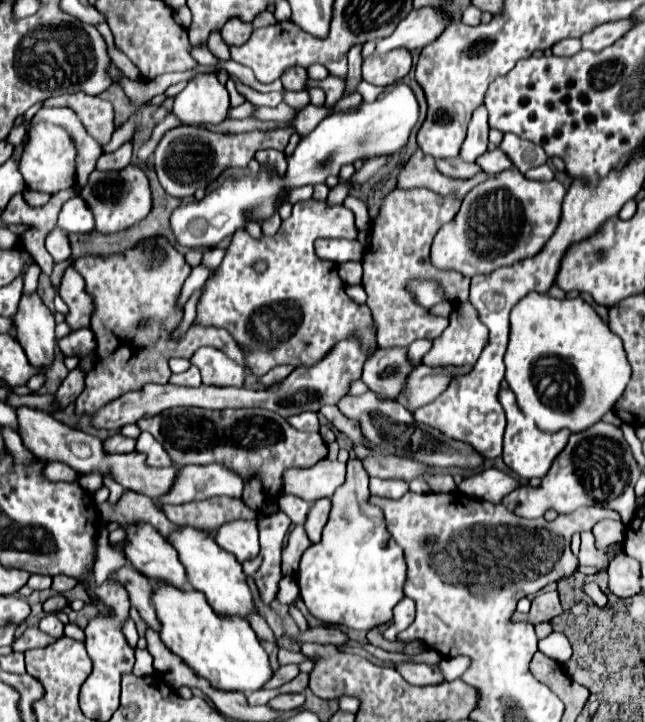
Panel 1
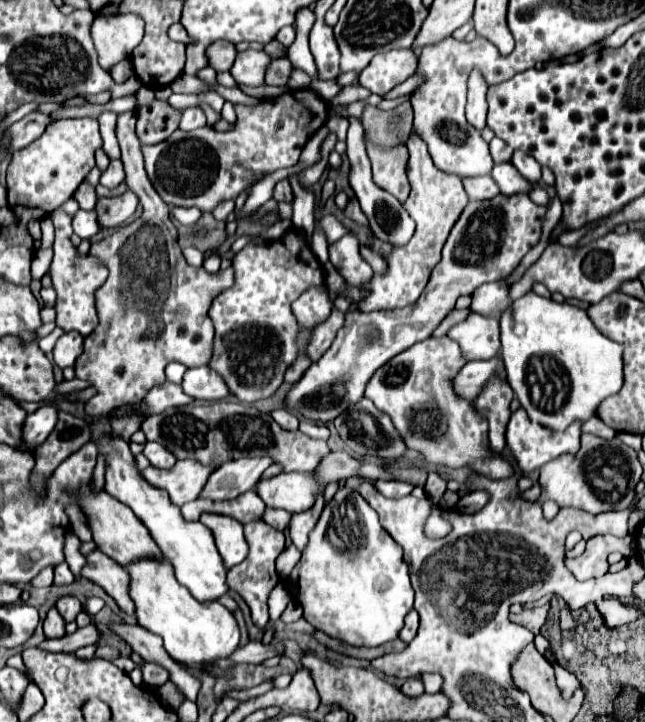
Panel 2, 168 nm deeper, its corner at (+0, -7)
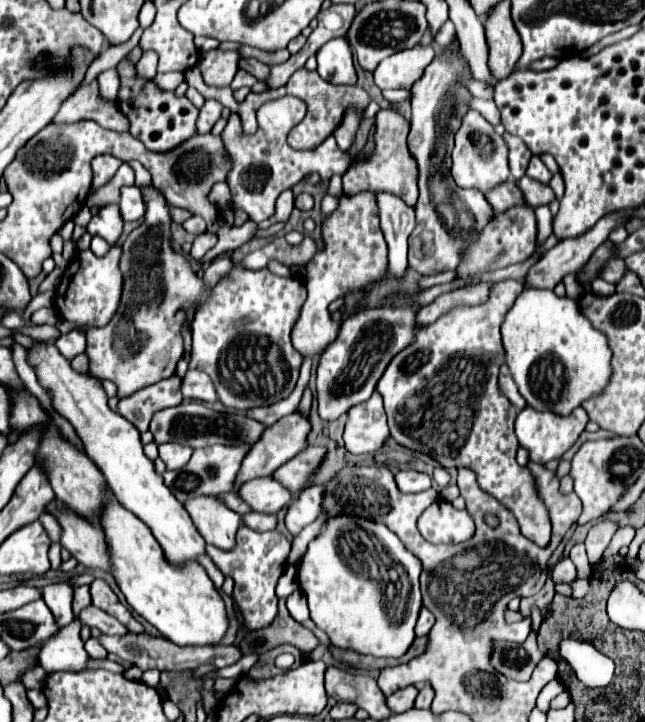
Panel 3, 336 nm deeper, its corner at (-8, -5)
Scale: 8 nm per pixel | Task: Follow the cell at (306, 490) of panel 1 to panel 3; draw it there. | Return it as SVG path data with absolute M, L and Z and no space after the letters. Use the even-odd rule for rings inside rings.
M259 477L243 483L237 489L237 495L247 501L253 511L259 513L277 513L295 499L291 491L287 491L281 483L271 477Z

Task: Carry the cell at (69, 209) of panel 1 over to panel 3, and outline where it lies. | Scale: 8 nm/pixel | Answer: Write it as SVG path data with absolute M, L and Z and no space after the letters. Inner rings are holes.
M107 205L99 209L87 225L89 235L101 237L109 245L117 243L117 239L121 237L121 231L123 231L123 217L119 213L119 205Z

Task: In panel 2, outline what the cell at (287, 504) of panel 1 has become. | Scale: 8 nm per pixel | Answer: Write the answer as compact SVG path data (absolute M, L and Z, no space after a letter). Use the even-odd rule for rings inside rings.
M267 509L263 519L277 529L287 529L287 523L291 521L291 513L283 511L283 509Z

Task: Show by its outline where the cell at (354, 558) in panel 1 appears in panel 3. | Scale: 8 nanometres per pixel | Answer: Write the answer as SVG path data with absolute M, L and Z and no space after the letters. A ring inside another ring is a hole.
M335 517L327 521L319 537L309 543L309 549L297 567L299 587L307 595L311 619L327 633L331 645L339 649L353 649L361 655L395 659L405 655L415 639L413 627L421 609L419 575L421 561L405 549L395 533L381 523L357 517Z

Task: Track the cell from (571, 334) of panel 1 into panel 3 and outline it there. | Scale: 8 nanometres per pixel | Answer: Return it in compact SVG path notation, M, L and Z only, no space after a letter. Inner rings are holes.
M525 289L507 313L501 325L501 337L507 355L507 367L511 369L511 375L519 385L519 393L523 395L527 405L537 411L569 415L587 397L601 393L609 383L611 349L607 345L607 337L601 331L593 329L593 325L579 311L577 301L569 297L557 297L549 289Z

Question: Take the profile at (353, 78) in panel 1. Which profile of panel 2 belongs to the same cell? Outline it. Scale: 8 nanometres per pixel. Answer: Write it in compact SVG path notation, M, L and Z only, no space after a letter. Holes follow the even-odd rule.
M349 117L349 131L347 131L347 155L349 155L349 161L351 161L351 173L349 173L349 183L351 183L351 189L361 205L361 211L365 213L365 217L369 219L369 225L373 229L373 233L391 243L391 245L405 245L413 231L415 231L415 223L413 219L407 215L407 211L403 209L403 205L387 191L383 191L381 187L375 185L373 177L371 177L371 161L367 157L367 151L365 151L365 129L363 129L363 123L361 119L357 117Z

